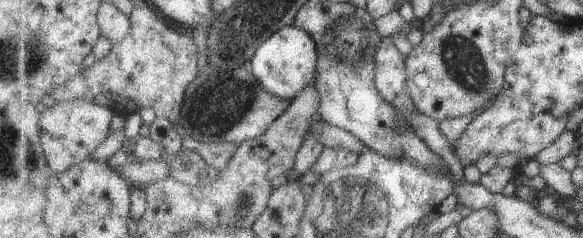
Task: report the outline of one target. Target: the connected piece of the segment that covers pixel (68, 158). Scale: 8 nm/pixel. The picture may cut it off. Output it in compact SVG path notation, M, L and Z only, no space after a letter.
M79 99L61 103L50 102L42 106L42 111L42 118L39 120L41 142L48 164L55 173L90 158L110 136L111 122L115 116L107 106Z

